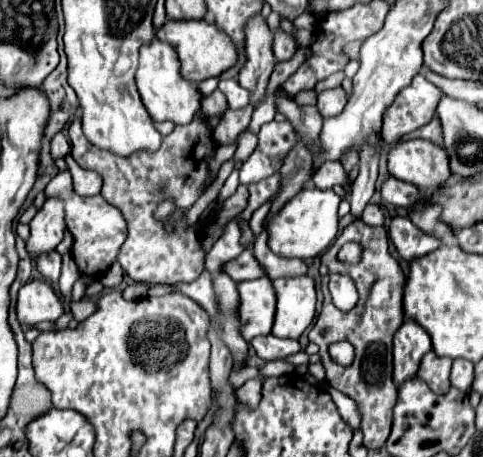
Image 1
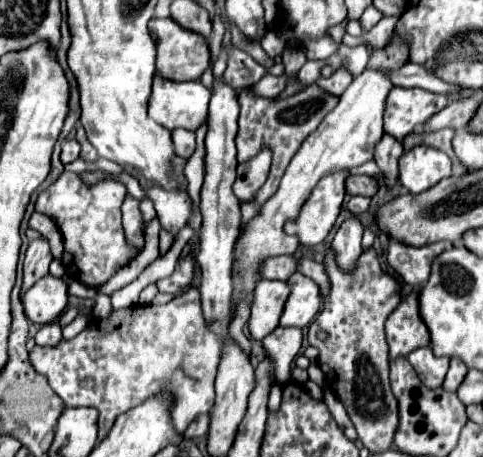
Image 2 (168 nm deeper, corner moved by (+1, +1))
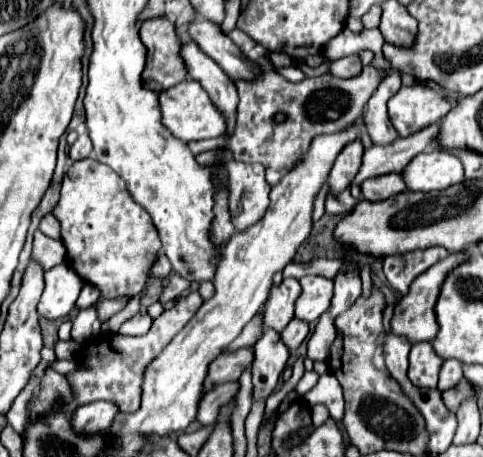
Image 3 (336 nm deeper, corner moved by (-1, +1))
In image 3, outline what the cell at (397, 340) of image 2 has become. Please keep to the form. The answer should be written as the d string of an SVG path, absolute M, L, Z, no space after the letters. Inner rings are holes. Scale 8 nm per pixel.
M463 252L451 254L451 256L447 256L447 262L437 262L435 266L431 266L431 270L423 272L419 278L415 278L415 282L411 284L411 290L395 306L395 312L393 312L393 318L391 318L391 334L405 336L411 344L427 342L427 340L433 340L435 338L435 334L437 334L435 298L439 296L439 286L441 286L443 278L447 276L447 270L453 270L463 260L465 260L465 254Z

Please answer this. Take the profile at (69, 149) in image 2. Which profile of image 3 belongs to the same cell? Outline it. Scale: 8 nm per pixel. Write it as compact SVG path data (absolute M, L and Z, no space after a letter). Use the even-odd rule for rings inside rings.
M81 134L81 136L77 138L77 142L71 146L71 150L69 150L69 158L71 158L73 162L77 162L77 160L87 158L89 154L91 154L91 140L89 140L87 134Z

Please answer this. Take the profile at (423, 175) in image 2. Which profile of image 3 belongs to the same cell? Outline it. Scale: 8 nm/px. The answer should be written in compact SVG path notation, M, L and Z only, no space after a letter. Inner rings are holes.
M421 152L401 172L407 190L445 190L455 182L463 182L463 166L459 158L449 152Z

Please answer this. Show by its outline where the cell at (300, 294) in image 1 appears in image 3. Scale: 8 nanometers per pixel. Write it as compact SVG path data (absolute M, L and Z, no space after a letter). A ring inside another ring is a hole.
M303 276L299 280L301 294L295 302L295 318L305 322L317 322L319 316L329 308L333 298L333 280L323 276Z

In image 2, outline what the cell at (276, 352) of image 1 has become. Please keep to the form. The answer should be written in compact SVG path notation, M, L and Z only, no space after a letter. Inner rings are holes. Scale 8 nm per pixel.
M275 328L269 336L263 338L263 346L267 356L273 360L277 382L283 384L291 376L291 362L299 354L301 348L301 328Z

